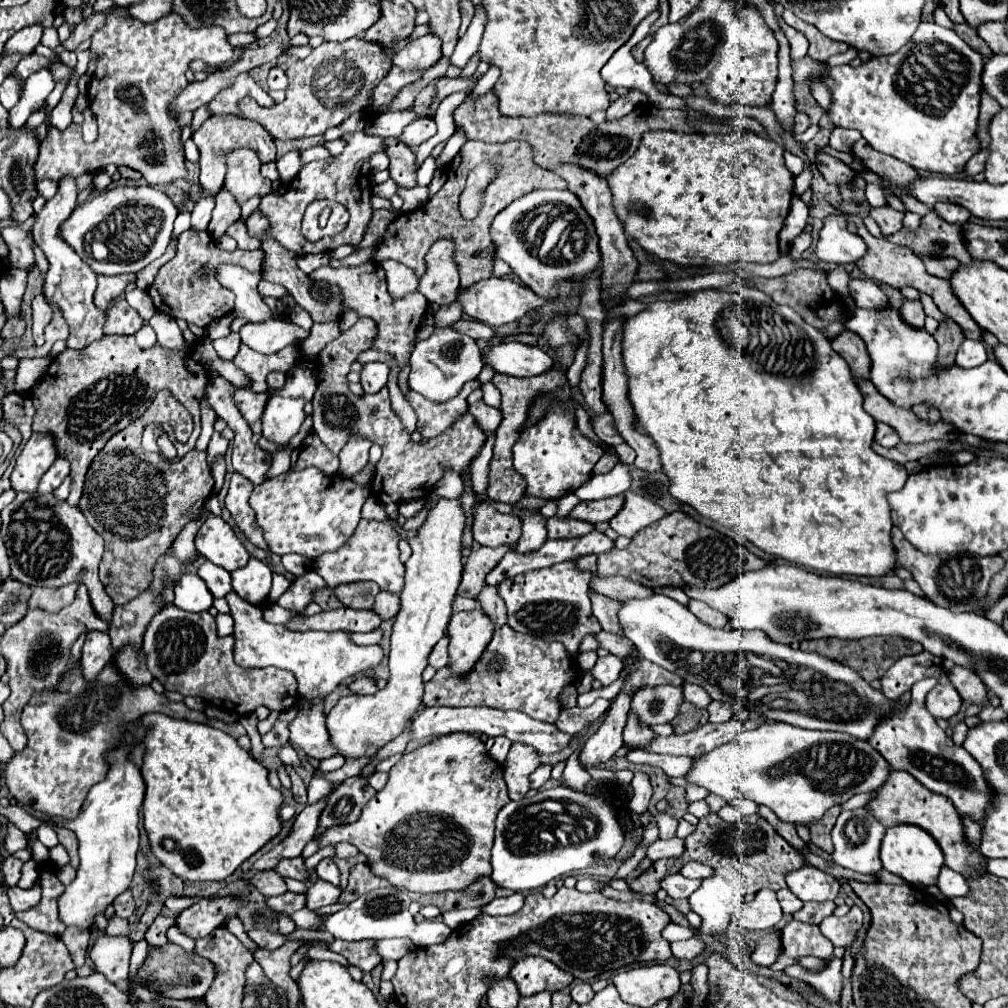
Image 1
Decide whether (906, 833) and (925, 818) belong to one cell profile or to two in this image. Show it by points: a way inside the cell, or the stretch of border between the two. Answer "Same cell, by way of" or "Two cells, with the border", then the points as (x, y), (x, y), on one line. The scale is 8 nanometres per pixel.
Two cells, with the border (887, 829), (899, 826), (900, 824), (913, 824), (925, 830), (938, 843), (938, 846), (940, 846), (941, 851), (944, 853), (945, 865)

